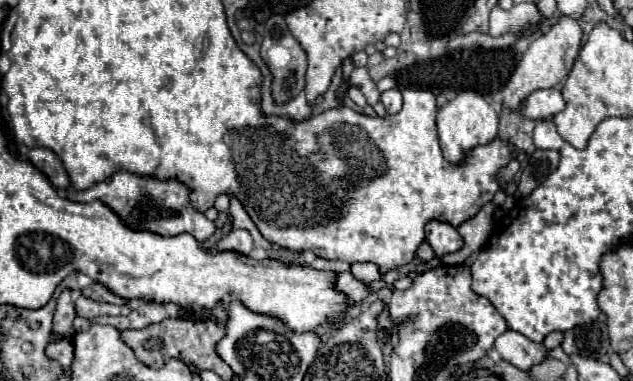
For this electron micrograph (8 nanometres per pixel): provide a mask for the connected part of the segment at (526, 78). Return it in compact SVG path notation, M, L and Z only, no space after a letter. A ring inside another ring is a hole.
M563 16L555 26L551 26L549 30L545 30L541 36L537 36L531 46L527 48L527 52L523 54L517 70L513 72L513 76L509 78L507 86L503 88L503 106L507 110L517 110L531 92L539 90L539 88L551 88L557 86L559 82L565 80L565 76L569 74L569 70L573 68L579 44L581 44L581 26L577 20L571 20L569 16Z

